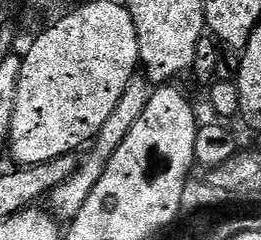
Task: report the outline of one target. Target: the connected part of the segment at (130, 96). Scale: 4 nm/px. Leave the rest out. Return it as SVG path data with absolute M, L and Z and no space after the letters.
M137 76L130 80L126 92L122 92L122 100L118 100L118 108L114 108L114 112L110 112L106 124L102 124L102 128L91 143L90 149L87 151L89 154L82 158L76 171L70 176L70 180L58 184L58 188L54 188L52 193L47 195L46 203L48 202L49 206L47 209L53 218L67 224L78 216L78 212L82 212L82 204L86 204L86 196L90 196L90 192L94 192L94 184L98 184L98 180L102 180L102 172L106 172L106 164L110 164L114 152L118 152L118 148L122 144L122 140L126 140L130 128L134 128L134 124L138 124L138 116L142 116L142 108L146 108L149 93L149 83L143 77Z

